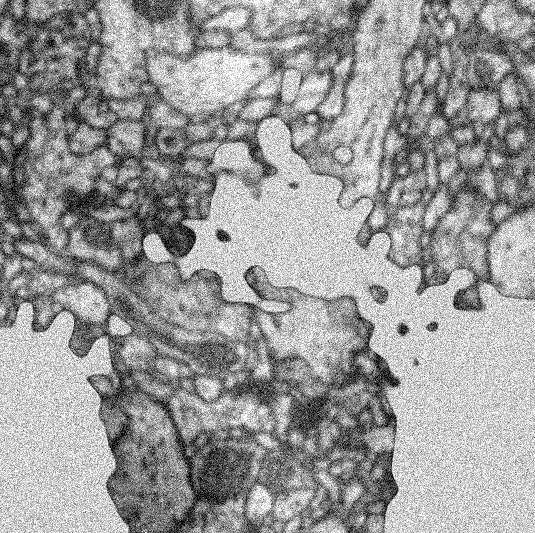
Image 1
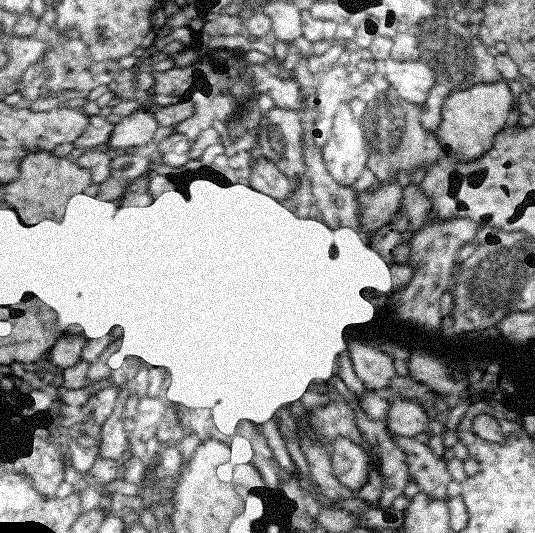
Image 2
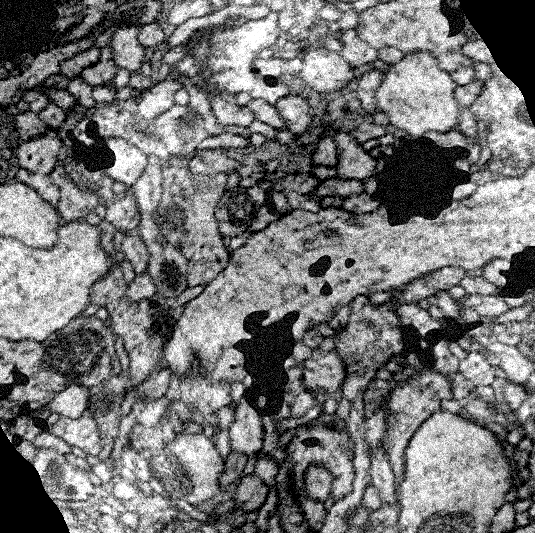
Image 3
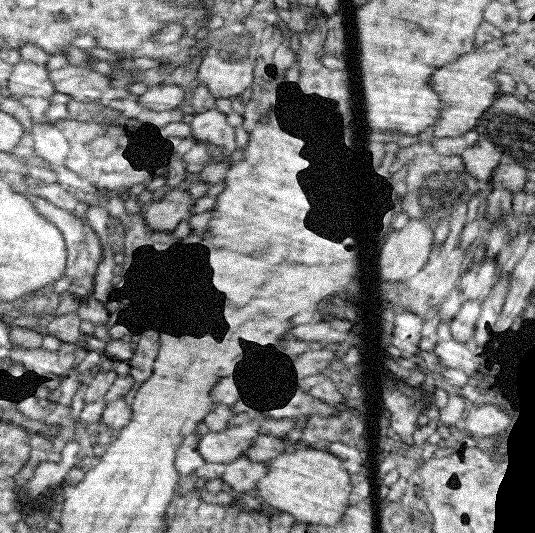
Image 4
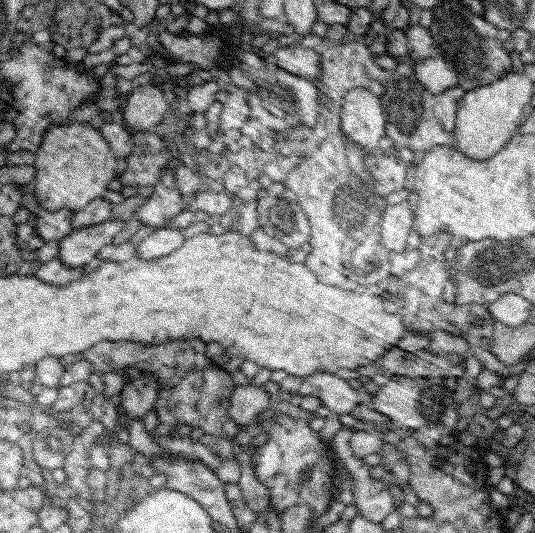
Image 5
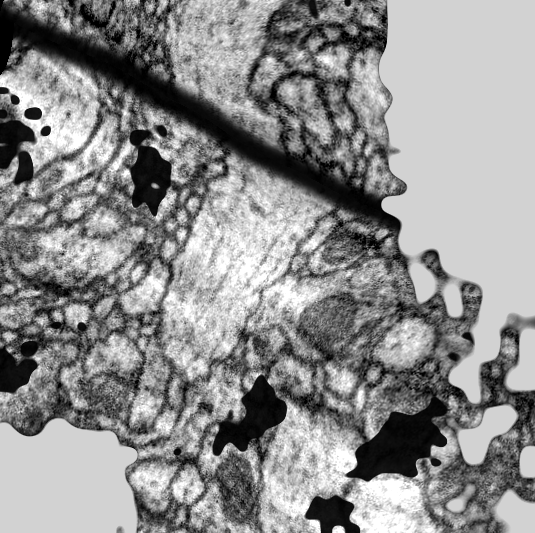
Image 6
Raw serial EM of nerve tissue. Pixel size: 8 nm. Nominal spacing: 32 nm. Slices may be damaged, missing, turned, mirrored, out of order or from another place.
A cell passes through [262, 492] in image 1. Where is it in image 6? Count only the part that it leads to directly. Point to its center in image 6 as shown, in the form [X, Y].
[188, 486]

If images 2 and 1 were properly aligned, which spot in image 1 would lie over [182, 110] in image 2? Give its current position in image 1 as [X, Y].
[82, 144]

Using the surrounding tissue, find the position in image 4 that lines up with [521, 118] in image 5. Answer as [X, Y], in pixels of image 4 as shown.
[489, 49]

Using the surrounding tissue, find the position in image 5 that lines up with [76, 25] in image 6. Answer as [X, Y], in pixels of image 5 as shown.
[28, 482]

